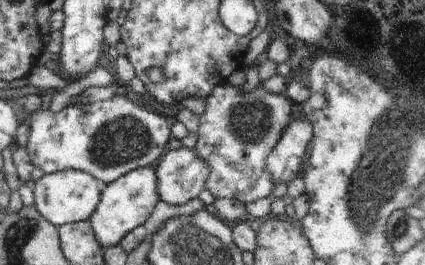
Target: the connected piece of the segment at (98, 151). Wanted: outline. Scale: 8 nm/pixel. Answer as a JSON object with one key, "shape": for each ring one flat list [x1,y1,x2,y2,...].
{"shape":[[117,90,114,97,108,100,94,103,76,102,56,113,49,109,39,109,28,113,26,118,24,122,30,127,30,132,25,150,35,168,38,167,44,174,66,170,83,171,105,184,112,183,132,170,154,167,168,149,167,143,172,137,171,121,134,104,126,98,122,90,120,93]]}

